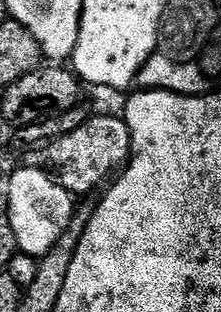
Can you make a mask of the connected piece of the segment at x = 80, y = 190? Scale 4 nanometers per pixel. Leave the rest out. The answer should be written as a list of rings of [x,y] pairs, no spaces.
[[[94,114],[86,123],[79,125],[79,129],[58,139],[48,140],[40,150],[26,150],[29,152],[24,162],[31,167],[40,167],[55,182],[63,185],[63,189],[67,189],[70,195],[80,197],[95,190],[113,170],[116,172],[124,168],[131,158],[132,150],[129,126],[125,124],[124,118]]]

